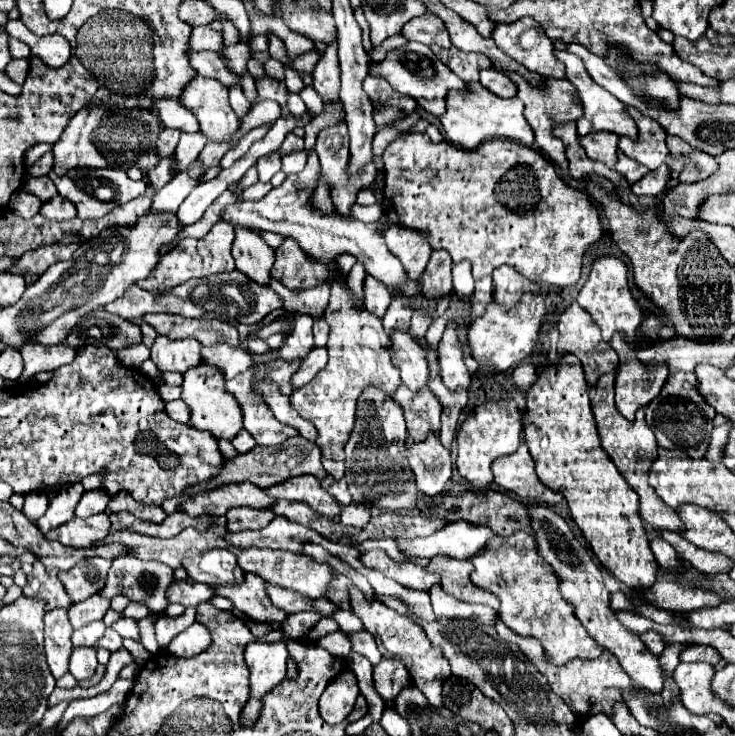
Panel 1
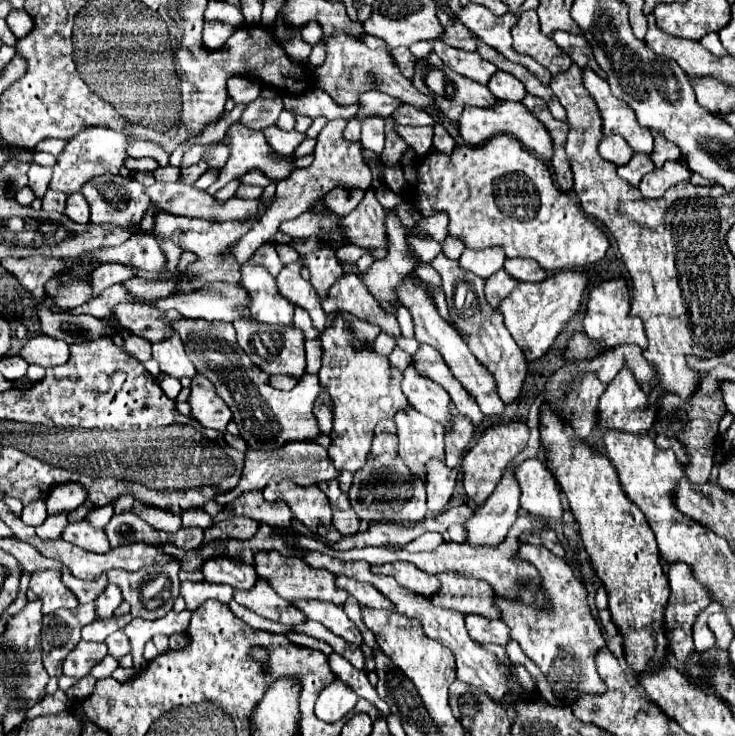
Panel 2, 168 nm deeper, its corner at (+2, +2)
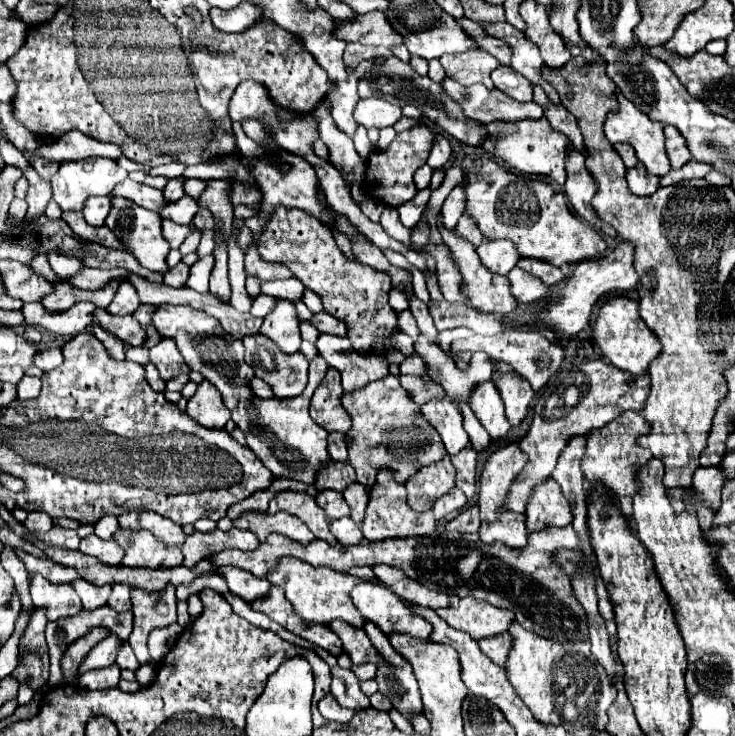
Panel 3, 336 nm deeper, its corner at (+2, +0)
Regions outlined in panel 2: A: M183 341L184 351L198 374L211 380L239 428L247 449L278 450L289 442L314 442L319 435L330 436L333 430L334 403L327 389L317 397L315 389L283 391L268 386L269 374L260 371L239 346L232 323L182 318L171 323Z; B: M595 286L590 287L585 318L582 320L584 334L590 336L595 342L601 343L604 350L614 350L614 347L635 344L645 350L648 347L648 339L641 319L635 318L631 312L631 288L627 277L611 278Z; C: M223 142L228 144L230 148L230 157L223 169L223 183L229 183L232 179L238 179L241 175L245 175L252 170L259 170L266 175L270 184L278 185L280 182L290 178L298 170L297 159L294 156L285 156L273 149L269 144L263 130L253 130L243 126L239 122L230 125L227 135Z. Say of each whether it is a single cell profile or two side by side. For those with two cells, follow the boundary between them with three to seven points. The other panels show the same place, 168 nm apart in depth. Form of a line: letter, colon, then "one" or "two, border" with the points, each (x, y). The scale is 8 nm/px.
A: two, border (317, 397), (311, 410), (322, 433)
B: one
C: one

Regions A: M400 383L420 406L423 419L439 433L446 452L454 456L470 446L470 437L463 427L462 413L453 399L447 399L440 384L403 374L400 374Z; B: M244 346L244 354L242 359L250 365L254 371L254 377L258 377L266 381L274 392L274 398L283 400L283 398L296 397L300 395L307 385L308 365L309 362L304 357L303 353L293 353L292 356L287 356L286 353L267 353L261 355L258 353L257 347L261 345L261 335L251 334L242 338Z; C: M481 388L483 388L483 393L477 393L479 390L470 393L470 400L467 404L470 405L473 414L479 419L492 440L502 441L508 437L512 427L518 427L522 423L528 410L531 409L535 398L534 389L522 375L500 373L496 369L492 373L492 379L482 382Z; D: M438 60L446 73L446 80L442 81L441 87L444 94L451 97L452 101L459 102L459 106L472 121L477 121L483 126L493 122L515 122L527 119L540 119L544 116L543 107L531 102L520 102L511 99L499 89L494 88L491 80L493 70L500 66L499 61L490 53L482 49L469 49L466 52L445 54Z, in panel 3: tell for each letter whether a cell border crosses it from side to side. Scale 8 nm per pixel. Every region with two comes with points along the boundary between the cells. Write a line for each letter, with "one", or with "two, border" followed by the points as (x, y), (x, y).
A: two, border (446, 399), (431, 396), (420, 406)
B: one
C: two, border (491, 380), (498, 390), (506, 419), (512, 426)
D: two, border (446, 77), (449, 76), (465, 85), (480, 83), (488, 88), (494, 88)

